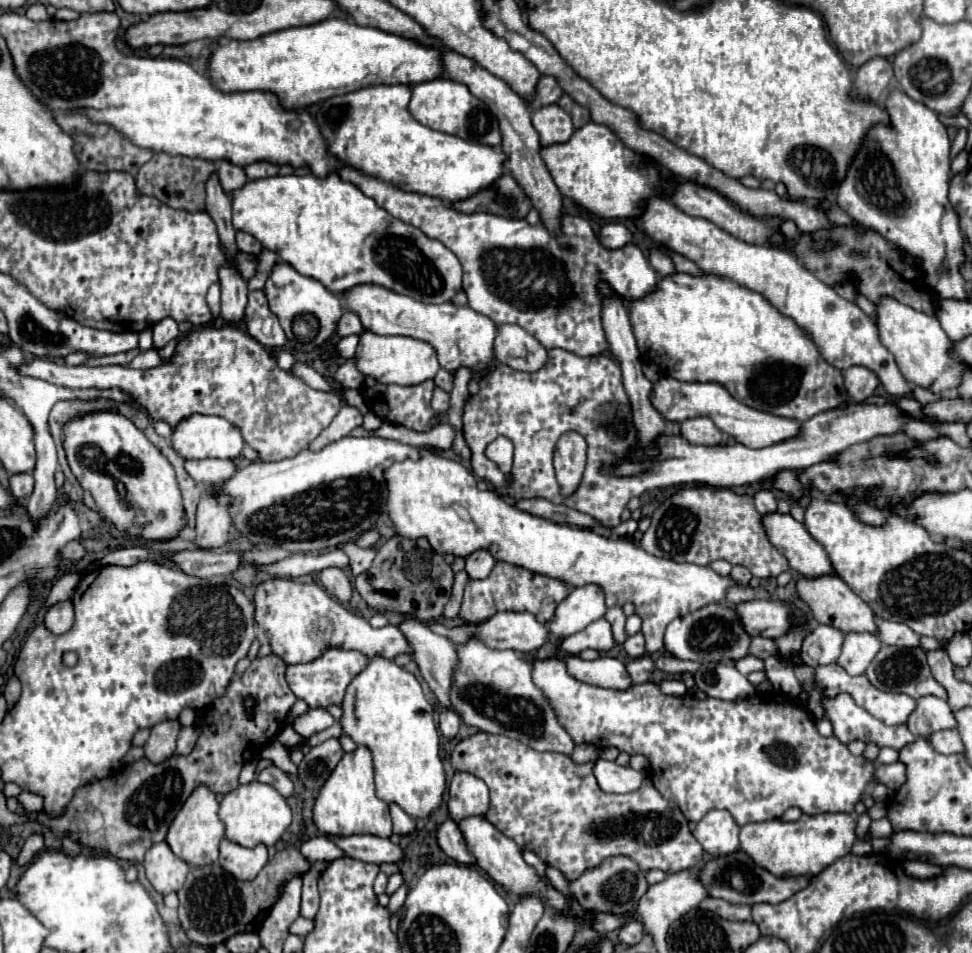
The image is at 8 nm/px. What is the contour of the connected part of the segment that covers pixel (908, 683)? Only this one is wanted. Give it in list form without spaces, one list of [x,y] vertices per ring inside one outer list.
[[[882,646],[878,656],[872,660],[872,664],[866,670],[866,678],[880,688],[882,692],[902,692],[912,698],[920,696],[938,696],[946,700],[946,690],[934,680],[928,662],[926,662],[926,652],[922,648],[900,648],[900,646]]]

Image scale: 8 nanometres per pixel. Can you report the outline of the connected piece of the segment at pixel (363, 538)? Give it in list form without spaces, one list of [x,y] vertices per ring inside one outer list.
[[[371,529],[362,533],[355,544],[361,548],[370,548],[380,539],[380,537],[381,536],[376,529]]]

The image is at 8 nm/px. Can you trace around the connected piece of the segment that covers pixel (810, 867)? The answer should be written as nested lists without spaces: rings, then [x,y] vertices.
[[[802,814],[796,822],[768,820],[752,822],[740,830],[740,848],[762,868],[780,878],[792,876],[816,876],[828,868],[834,860],[850,854],[856,842],[856,820],[850,814]]]

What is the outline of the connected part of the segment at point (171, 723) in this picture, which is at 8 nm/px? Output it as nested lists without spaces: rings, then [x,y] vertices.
[[[166,720],[166,722],[152,726],[152,734],[150,734],[148,742],[144,744],[146,758],[152,760],[152,764],[160,764],[168,756],[172,756],[176,750],[178,732],[180,732],[178,720]]]

